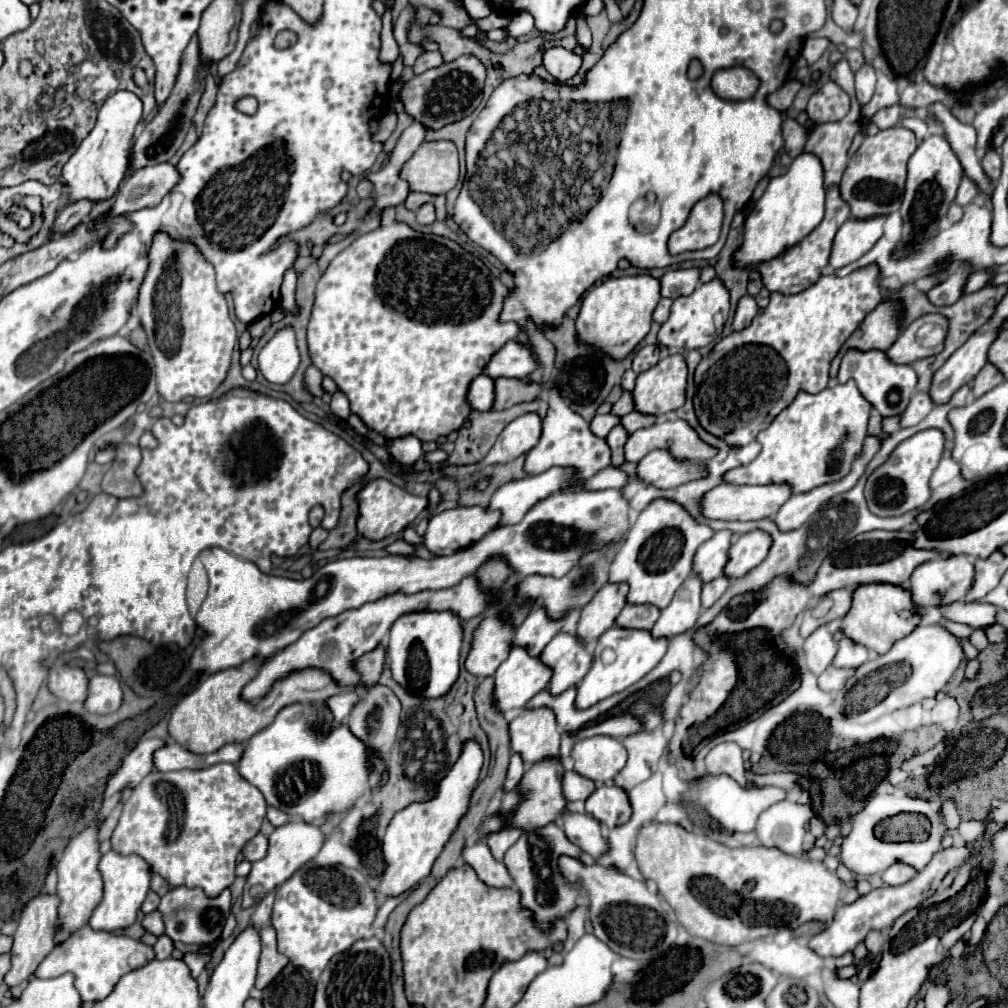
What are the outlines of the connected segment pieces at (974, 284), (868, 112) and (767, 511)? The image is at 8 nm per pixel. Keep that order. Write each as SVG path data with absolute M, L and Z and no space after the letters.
M982 268L982 270L976 270L970 274L964 289L964 295L978 291L978 288L984 288L990 282L992 272L994 272L994 268Z
M876 70L876 76L878 76L876 94L866 106L862 106L864 120L870 120L874 116L874 112L878 112L880 108L886 108L886 106L892 106L892 104L900 102L900 94L898 94L894 78L890 74L884 74L882 70Z
M720 484L712 488L702 502L706 518L720 518L720 520L760 520L774 516L780 506L792 496L790 484L764 484L764 486L740 486L740 484Z

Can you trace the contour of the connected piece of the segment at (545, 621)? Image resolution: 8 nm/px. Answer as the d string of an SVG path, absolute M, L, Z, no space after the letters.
M536 606L528 618L516 628L514 646L524 646L532 656L542 654L546 644L562 630L566 614L562 618L550 618L544 606Z

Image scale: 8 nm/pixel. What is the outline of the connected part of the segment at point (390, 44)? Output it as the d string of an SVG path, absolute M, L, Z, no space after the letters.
M386 10L384 14L384 30L382 30L382 50L380 50L380 60L382 62L394 62L398 58L398 44L392 36L392 14Z

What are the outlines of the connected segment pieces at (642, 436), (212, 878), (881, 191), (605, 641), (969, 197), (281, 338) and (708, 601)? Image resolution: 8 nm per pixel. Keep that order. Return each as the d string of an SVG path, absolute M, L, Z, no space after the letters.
M666 420L630 434L624 446L626 460L638 462L656 448L672 450L676 458L692 458L696 462L706 462L718 452L714 446L700 440L698 432L686 420Z
M232 764L204 770L154 770L132 788L112 834L112 848L140 854L172 888L202 888L208 898L214 898L234 882L236 856L260 832L264 816L264 796Z
M904 126L886 128L880 130L876 136L864 138L862 146L850 158L840 182L840 194L852 210L852 218L866 220L900 210L900 198L906 184L906 164L916 148L918 142L914 132Z
M614 624L596 642L594 666L578 686L576 706L590 708L592 704L636 684L662 660L662 656L666 654L666 648L668 648L668 638L654 638L648 630L632 630L632 628L622 628Z
M964 176L962 182L960 182L960 188L958 188L958 194L956 194L954 202L960 204L960 206L966 206L966 204L970 204L970 202L976 198L976 194L978 194L976 184L974 184L970 178Z
M280 330L260 352L258 370L266 376L268 382L286 384L300 364L300 354L296 348L294 330Z
M726 574L718 576L716 580L706 582L704 588L702 588L702 606L704 606L704 608L712 606L712 604L724 594L724 590L728 588L728 584L730 584L730 578L728 578Z

